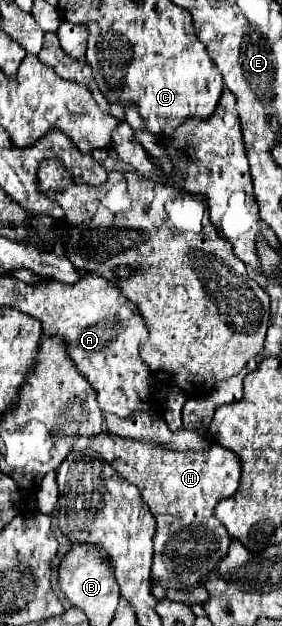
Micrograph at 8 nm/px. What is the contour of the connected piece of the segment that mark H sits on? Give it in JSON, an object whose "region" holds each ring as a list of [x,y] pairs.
{"region":[[[107,432],[95,436],[93,442],[97,446],[99,456],[105,462],[109,462],[119,472],[119,476],[123,476],[125,480],[129,480],[131,484],[139,488],[143,500],[147,502],[147,506],[151,508],[157,520],[157,532],[153,536],[153,566],[163,566],[163,588],[191,590],[203,584],[207,580],[207,574],[211,574],[211,570],[215,570],[219,560],[227,556],[227,550],[231,544],[231,536],[227,534],[227,528],[215,518],[213,510],[221,498],[229,498],[231,494],[235,494],[239,486],[239,478],[241,478],[239,456],[231,454],[217,442],[213,442],[211,448],[207,450],[187,452],[187,454],[171,452],[159,444],[143,444],[135,440],[125,440]]]}

